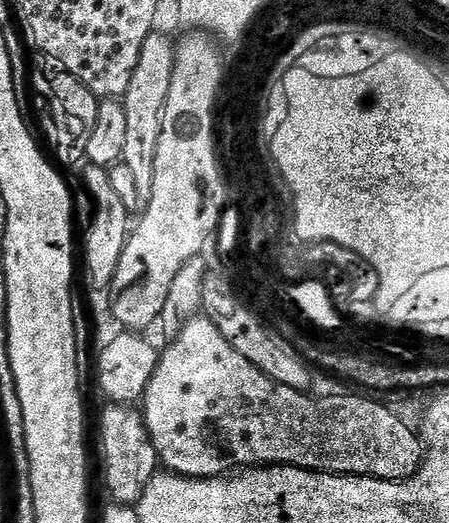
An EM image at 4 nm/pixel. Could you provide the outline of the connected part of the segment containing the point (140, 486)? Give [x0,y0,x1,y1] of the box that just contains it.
[99,403,157,506]

